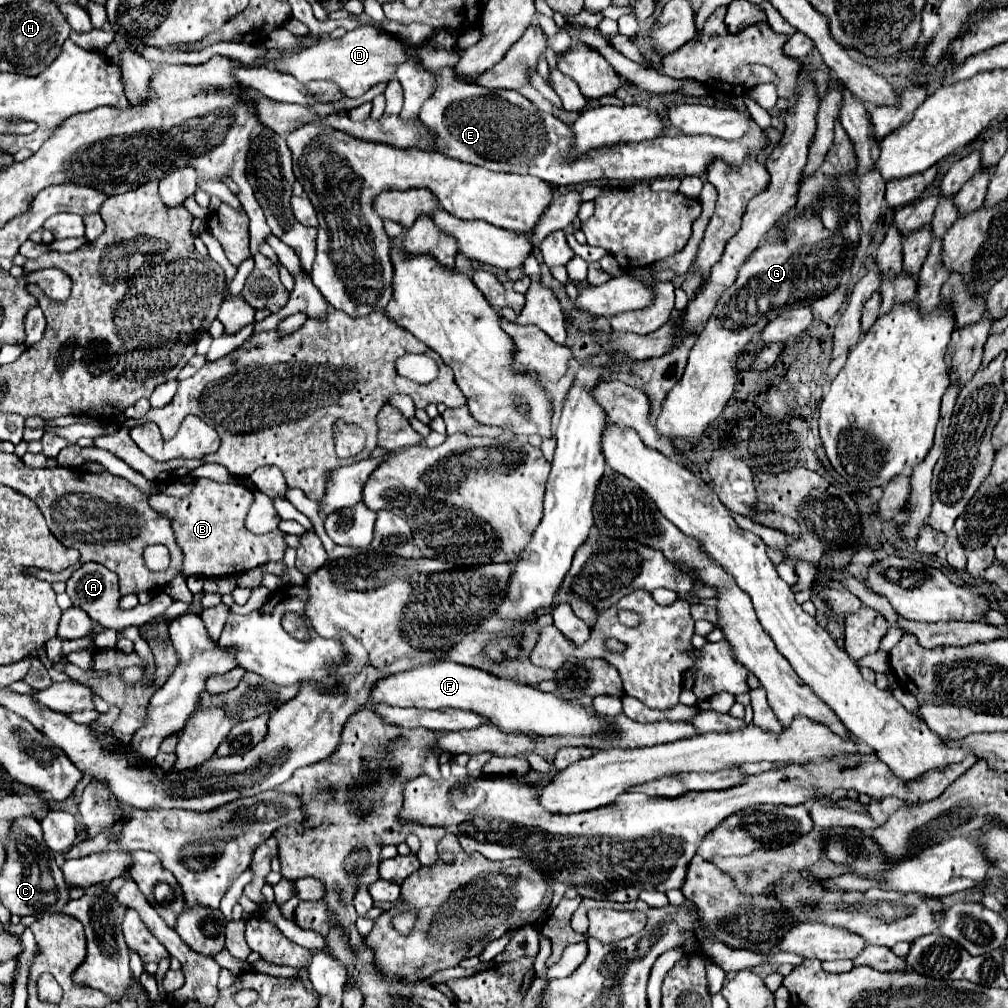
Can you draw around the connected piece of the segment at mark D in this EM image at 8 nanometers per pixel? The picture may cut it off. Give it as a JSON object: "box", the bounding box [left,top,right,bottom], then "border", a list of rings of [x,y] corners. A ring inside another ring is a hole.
{"box":[275,27,459,97],"border":[[[363,27],[349,31],[341,39],[321,39],[319,43],[305,47],[293,55],[287,55],[275,63],[275,69],[279,73],[289,73],[297,77],[299,83],[309,83],[309,81],[331,81],[335,83],[345,97],[359,97],[363,95],[369,87],[373,87],[379,81],[389,81],[395,77],[395,65],[405,61],[409,55],[415,55],[419,67],[435,71],[443,67],[453,67],[459,57],[459,49],[453,51],[441,51],[431,45],[423,45],[417,49],[409,49],[405,43],[399,39],[391,37],[385,31],[379,31],[375,27]]]}

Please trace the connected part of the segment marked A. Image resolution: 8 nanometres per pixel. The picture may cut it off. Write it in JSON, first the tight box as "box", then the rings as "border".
{"box":[67,561,173,631],"border":[[[91,561],[91,563],[83,563],[79,569],[73,571],[73,575],[71,575],[69,581],[67,581],[67,595],[71,597],[73,605],[75,605],[75,607],[81,607],[93,621],[101,623],[101,625],[107,627],[107,629],[117,629],[117,631],[121,631],[121,629],[125,629],[125,627],[129,627],[129,625],[141,627],[141,625],[145,625],[145,623],[151,623],[151,621],[155,621],[155,619],[159,619],[159,617],[165,613],[165,609],[173,603],[173,599],[171,599],[165,591],[161,591],[161,593],[153,595],[151,601],[145,603],[145,605],[137,605],[137,607],[131,609],[131,611],[119,609],[119,599],[121,599],[121,595],[119,595],[117,587],[115,587],[115,573],[111,573],[105,565],[93,563],[93,561]]]}

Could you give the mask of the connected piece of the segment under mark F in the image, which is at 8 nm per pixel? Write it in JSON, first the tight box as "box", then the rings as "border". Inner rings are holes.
{"box":[371,661,607,735],"border":[[[437,661],[431,665],[421,665],[401,673],[393,673],[379,679],[371,689],[371,703],[393,705],[393,707],[417,707],[417,709],[441,709],[459,707],[477,711],[503,731],[519,731],[525,735],[595,735],[607,727],[595,717],[587,707],[563,701],[553,693],[541,693],[533,687],[493,677],[487,671],[451,663]]]}

